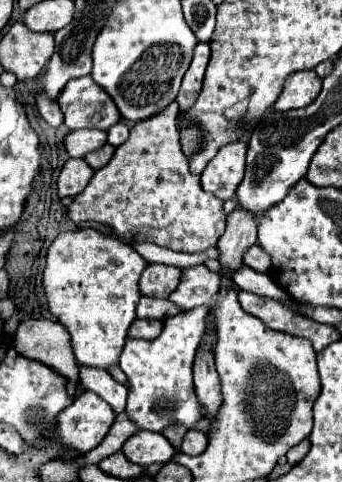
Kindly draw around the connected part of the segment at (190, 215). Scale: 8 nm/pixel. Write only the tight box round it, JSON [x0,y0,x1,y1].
[68,101,226,251]

